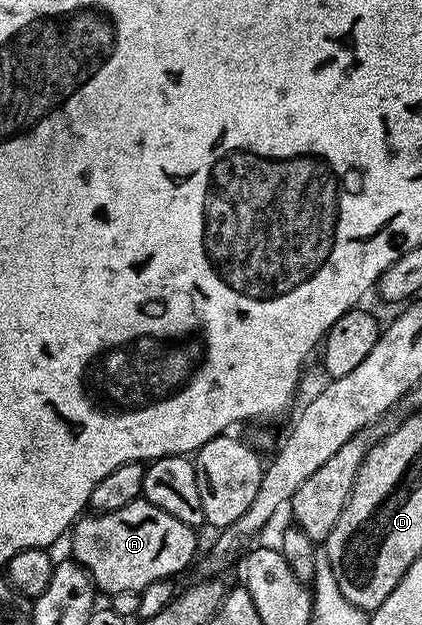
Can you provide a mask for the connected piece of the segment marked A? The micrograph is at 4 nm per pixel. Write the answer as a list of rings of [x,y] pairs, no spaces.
[[[140,498],[129,502],[129,506],[121,506],[121,510],[80,516],[69,532],[70,555],[90,574],[91,583],[100,593],[121,590],[140,593],[145,586],[175,578],[178,572],[196,563],[199,540],[195,532],[192,525]]]

